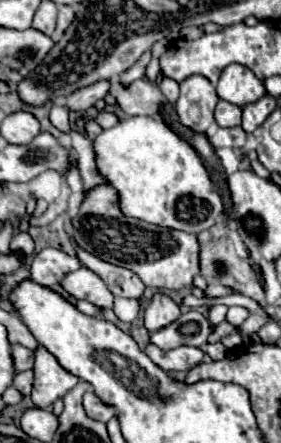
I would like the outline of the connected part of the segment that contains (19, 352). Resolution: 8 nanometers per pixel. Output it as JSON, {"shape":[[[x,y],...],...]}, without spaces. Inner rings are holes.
{"shape":[[[12,345],[12,357],[14,357],[14,367],[18,371],[26,371],[34,365],[34,351],[22,347],[22,345]]]}

